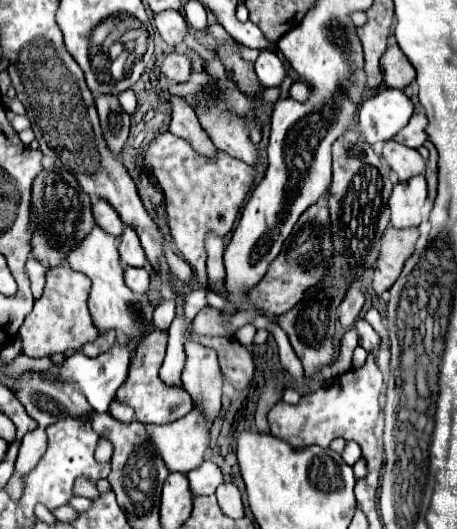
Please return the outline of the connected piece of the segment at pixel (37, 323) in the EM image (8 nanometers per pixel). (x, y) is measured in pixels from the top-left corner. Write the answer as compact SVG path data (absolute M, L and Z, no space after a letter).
M68 266L50 268L46 272L46 286L42 298L34 300L32 312L20 326L24 354L32 358L42 358L56 352L80 350L84 344L94 342L98 338L98 332L88 312L86 304L88 296L90 296L90 280L84 274L74 272Z

